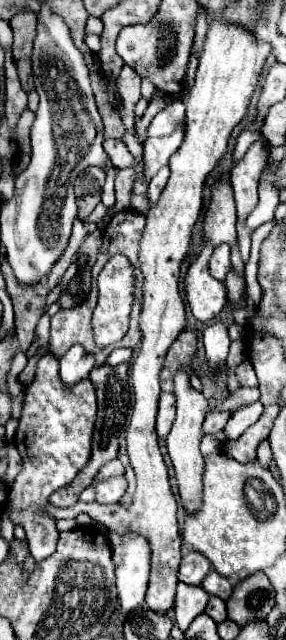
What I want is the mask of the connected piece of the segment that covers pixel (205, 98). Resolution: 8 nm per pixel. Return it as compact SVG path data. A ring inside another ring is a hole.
M213 19L207 31L207 39L205 39L205 47L199 55L199 67L197 67L197 77L195 77L195 87L191 91L187 91L187 95L183 97L183 103L187 105L187 117L185 117L185 137L181 147L173 153L173 157L169 159L169 181L165 187L165 207L163 207L163 223L159 223L159 239L141 239L141 271L145 275L143 281L143 311L141 311L141 319L139 319L139 327L143 331L143 345L141 351L137 353L135 361L133 361L133 369L131 369L131 383L133 383L133 391L135 391L135 407L133 407L133 417L131 423L125 431L127 437L127 453L131 459L131 467L135 469L137 475L137 491L135 491L135 499L129 507L121 507L121 505L99 505L99 503L75 503L73 511L75 515L79 513L87 513L93 521L101 521L109 531L117 531L117 533L125 533L125 531L137 531L139 535L147 535L149 543L151 543L151 579L149 579L149 587L147 587L147 595L145 595L145 605L157 613L165 613L167 609L173 607L175 601L175 587L177 587L177 569L179 569L179 561L181 561L181 537L179 537L179 525L177 525L177 501L173 497L171 485L169 485L169 475L167 475L167 465L163 461L163 455L159 451L157 445L157 433L155 433L155 415L157 415L157 401L159 401L159 373L163 369L163 359L167 349L171 347L171 343L177 339L177 335L185 329L185 305L183 299L179 295L179 267L187 257L189 251L189 241L191 241L191 231L193 225L199 219L201 213L201 199L203 199L203 183L207 179L207 175L215 169L215 165L219 163L219 159L223 157L223 153L227 151L227 141L231 131L235 129L235 125L241 123L243 115L247 113L249 107L249 99L251 93L257 85L259 73L263 69L263 61L269 55L269 45L257 45L255 37L251 31L225 23L223 19Z

